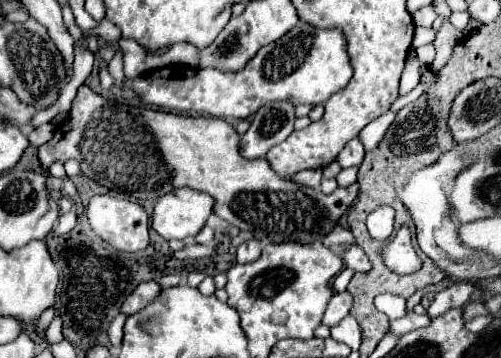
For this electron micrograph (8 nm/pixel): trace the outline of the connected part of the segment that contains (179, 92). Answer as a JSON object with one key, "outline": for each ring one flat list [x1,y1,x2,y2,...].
{"outline":[[298,22,280,40,260,48,260,52,246,64,238,74,224,74,212,68,192,68,192,66,168,66,142,74,128,80,126,86,142,96,142,102,174,113,198,114,214,118,248,118,258,112,260,106,272,100,292,100,294,104,322,104,334,92,342,90,352,78,352,64,346,52,346,36,338,28,314,28,312,24]]}

